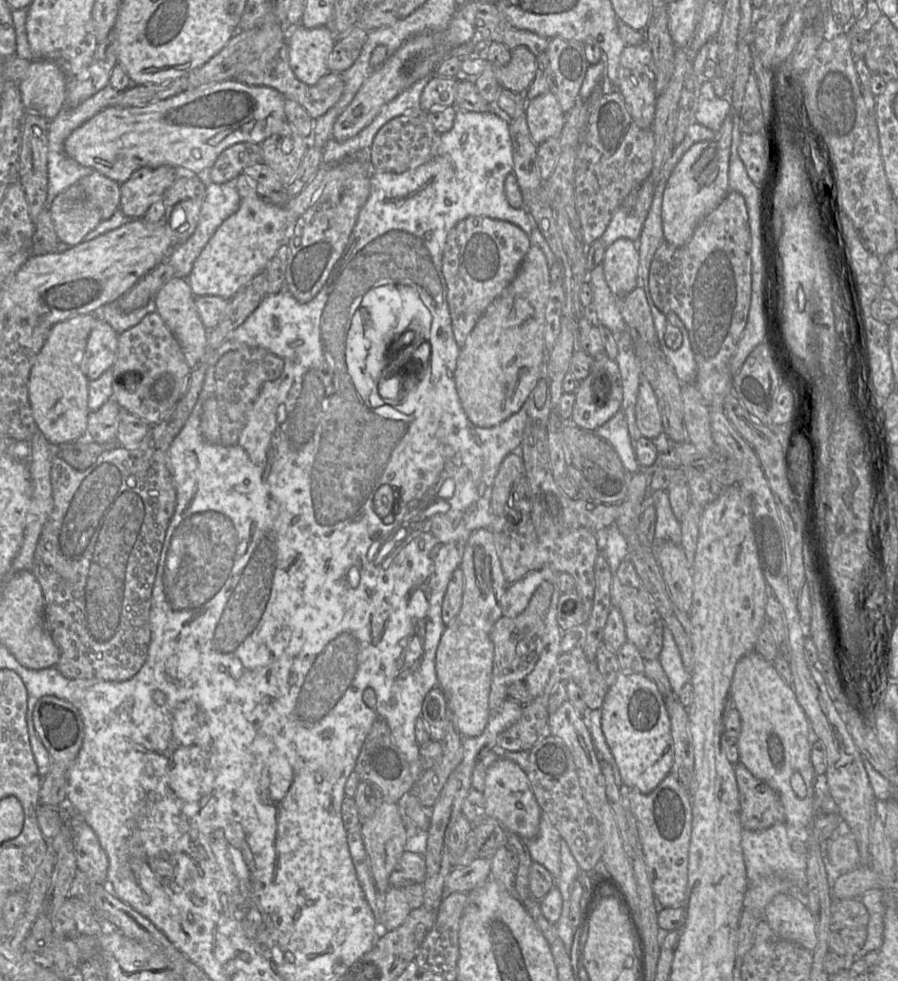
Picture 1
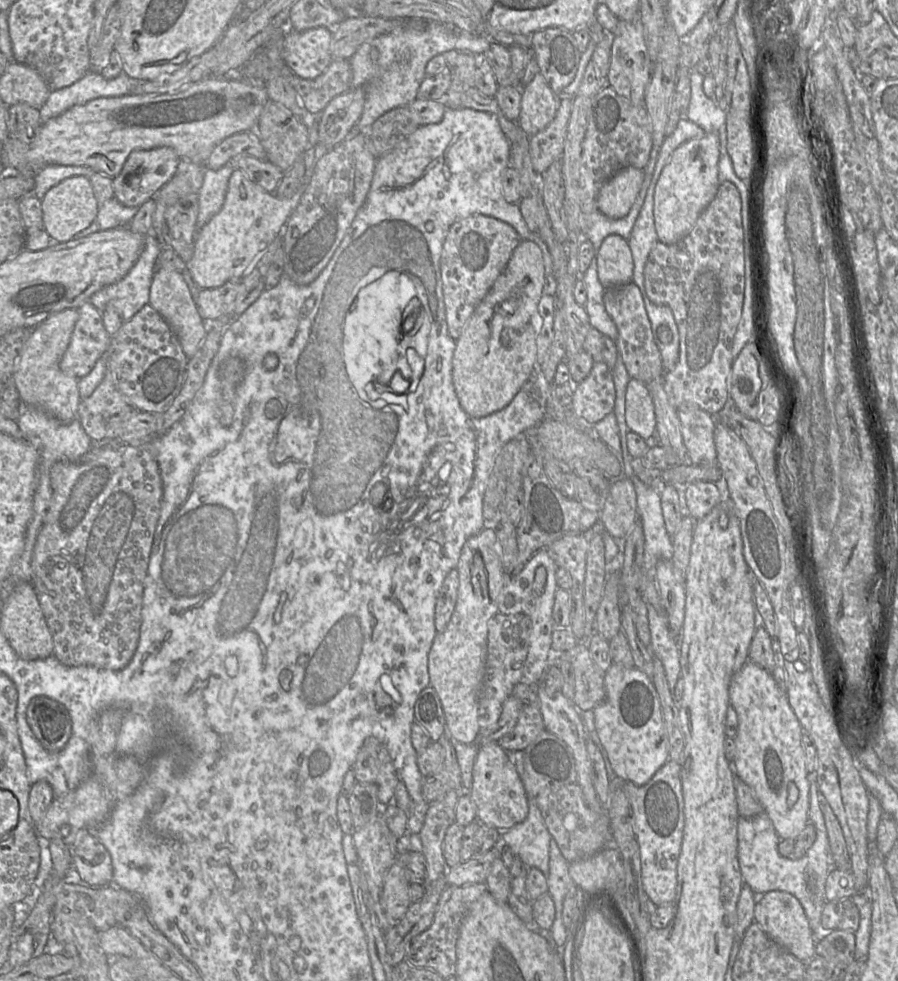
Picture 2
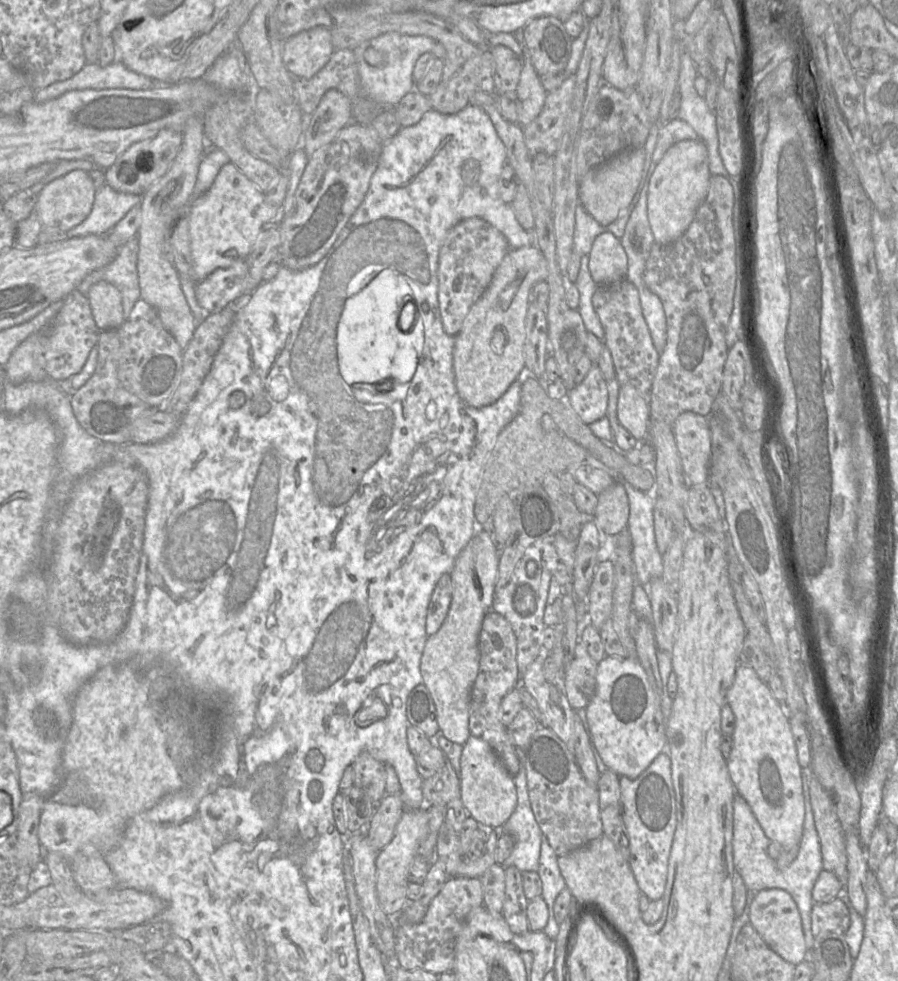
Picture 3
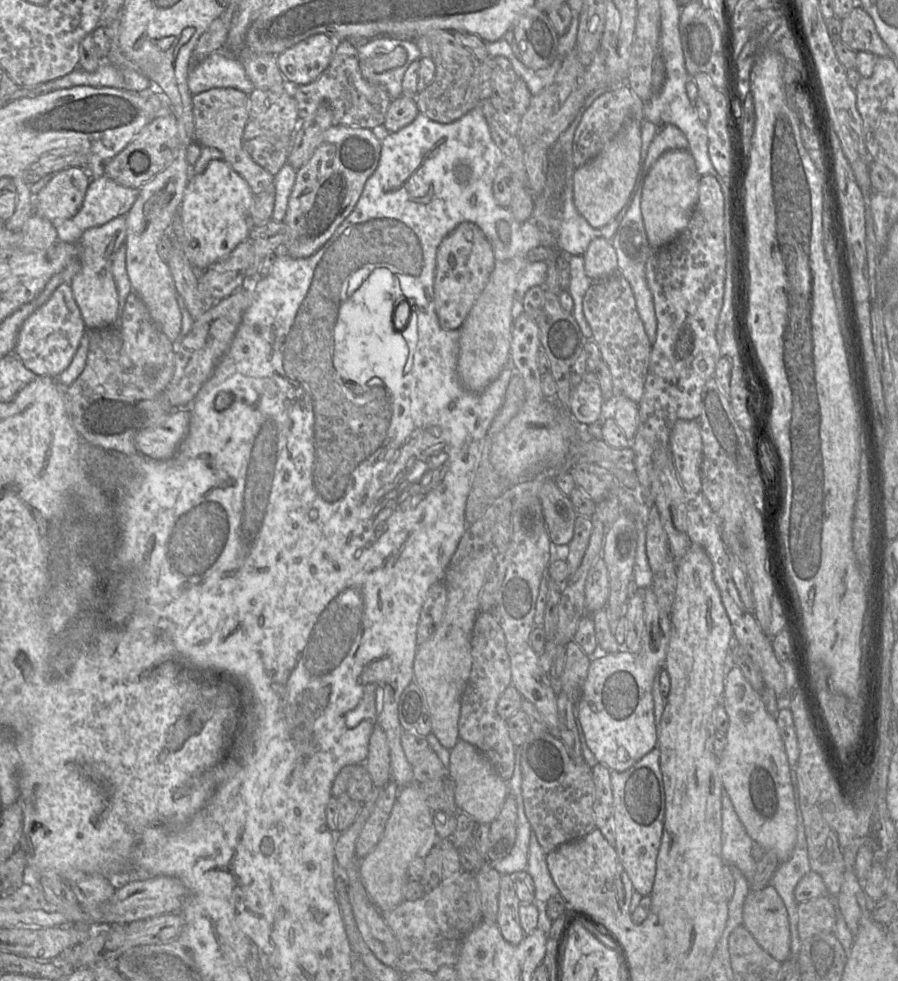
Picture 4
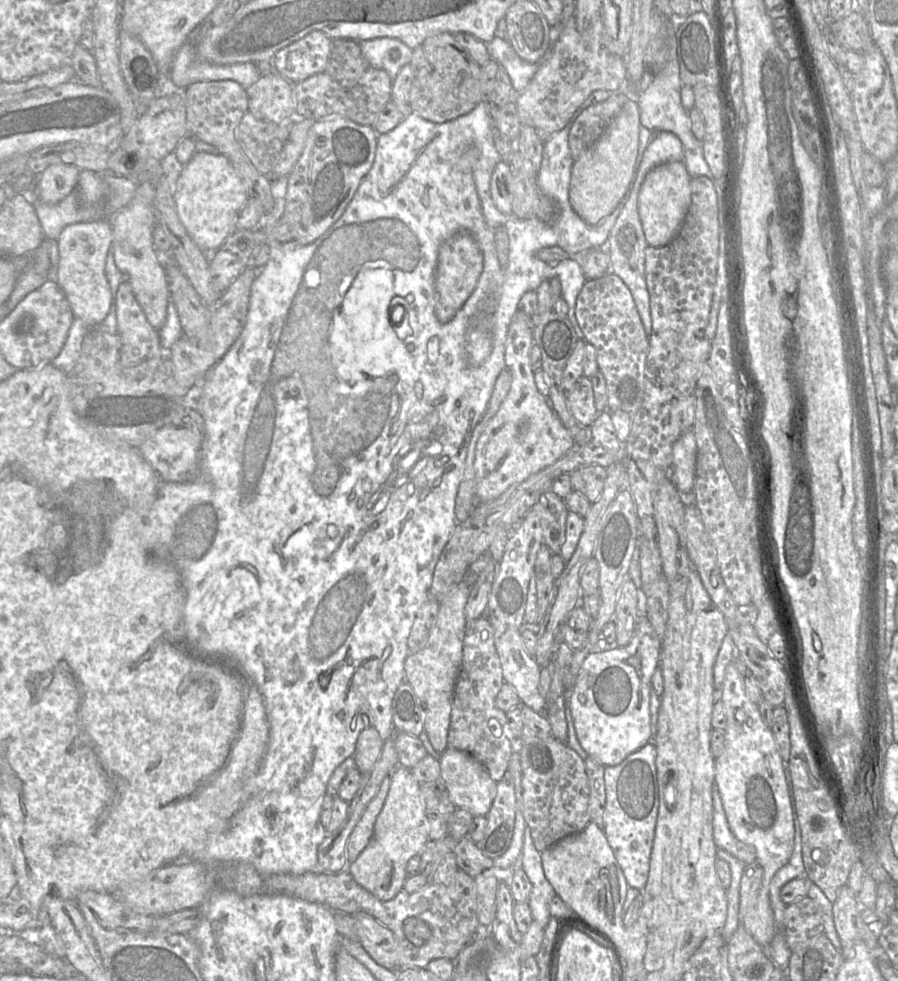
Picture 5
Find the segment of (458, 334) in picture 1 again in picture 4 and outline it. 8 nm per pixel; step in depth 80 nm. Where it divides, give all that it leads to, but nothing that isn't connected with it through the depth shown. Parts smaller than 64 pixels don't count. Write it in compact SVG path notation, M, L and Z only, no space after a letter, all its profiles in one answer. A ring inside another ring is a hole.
M462 222L440 243L434 279L435 310L445 330L460 330L496 265L494 250L481 228Z

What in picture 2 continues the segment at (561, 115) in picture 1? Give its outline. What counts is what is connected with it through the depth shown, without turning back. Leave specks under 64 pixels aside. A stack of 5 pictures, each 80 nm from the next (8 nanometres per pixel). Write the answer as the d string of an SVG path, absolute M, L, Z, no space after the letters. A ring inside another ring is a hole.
M540 73L520 87L522 101L517 123L528 136L532 136L552 122L560 104L560 97L554 93Z

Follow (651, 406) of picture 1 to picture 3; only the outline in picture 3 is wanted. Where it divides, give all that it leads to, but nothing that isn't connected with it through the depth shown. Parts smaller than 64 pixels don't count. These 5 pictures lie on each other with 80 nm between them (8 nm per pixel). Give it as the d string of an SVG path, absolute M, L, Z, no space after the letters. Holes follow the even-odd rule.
M634 386L620 387L617 404L617 419L638 441L647 440L650 426L648 397L643 396Z

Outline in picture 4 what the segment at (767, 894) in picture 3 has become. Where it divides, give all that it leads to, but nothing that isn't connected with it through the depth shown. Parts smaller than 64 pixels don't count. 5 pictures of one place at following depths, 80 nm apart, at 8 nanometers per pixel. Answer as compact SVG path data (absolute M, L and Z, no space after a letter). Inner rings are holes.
M771 882L762 890L750 891L746 897L743 926L774 959L784 963L791 958L788 913Z

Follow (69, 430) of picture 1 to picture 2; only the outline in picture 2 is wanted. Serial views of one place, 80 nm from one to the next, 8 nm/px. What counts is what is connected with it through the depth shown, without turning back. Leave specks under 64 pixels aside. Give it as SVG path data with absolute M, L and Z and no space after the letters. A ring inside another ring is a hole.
M65 309L52 314L36 326L16 357L13 371L15 386L23 402L65 423L78 418L78 406L81 401L78 379L64 373L59 366L78 315L77 309Z

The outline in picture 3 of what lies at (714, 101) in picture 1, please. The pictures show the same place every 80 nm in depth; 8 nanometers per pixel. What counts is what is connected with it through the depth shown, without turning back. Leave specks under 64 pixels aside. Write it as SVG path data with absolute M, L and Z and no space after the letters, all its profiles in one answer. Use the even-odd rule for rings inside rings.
M682 52L680 59L679 78L677 83L678 90L681 94L681 104L677 118L687 122L697 133L698 138L706 145L708 152L709 172L712 176L716 176L717 172L714 170L713 166L713 161L715 160L715 150L717 150L717 156L720 159L720 154L718 151L716 117L715 113L709 109L704 98L698 95L694 87L694 81L698 76L697 72L696 65L690 58L689 54Z

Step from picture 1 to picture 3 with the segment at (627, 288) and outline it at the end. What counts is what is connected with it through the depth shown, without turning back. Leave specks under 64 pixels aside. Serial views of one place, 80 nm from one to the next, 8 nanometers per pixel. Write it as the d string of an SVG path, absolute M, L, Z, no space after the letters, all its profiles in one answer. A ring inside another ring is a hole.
M613 233L597 236L588 257L590 274L598 285L626 279L628 257L621 240Z

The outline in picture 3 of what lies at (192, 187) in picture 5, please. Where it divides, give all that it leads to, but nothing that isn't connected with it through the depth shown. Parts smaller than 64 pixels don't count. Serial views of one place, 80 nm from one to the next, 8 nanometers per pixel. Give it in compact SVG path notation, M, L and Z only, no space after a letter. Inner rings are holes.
M234 164L223 165L212 186L203 194L192 198L188 207L189 235L191 254L193 259L194 279L201 281L219 268L228 268L233 264L245 260L252 250L262 226L270 221L282 222L285 215L282 206L272 206L261 191Z

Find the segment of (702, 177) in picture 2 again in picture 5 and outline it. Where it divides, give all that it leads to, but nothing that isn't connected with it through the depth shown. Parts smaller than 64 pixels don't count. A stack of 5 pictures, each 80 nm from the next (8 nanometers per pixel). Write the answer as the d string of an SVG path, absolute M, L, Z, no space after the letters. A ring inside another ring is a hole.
M683 161L656 165L647 175L640 188L638 211L649 246L666 246L677 236L691 204L690 180Z

